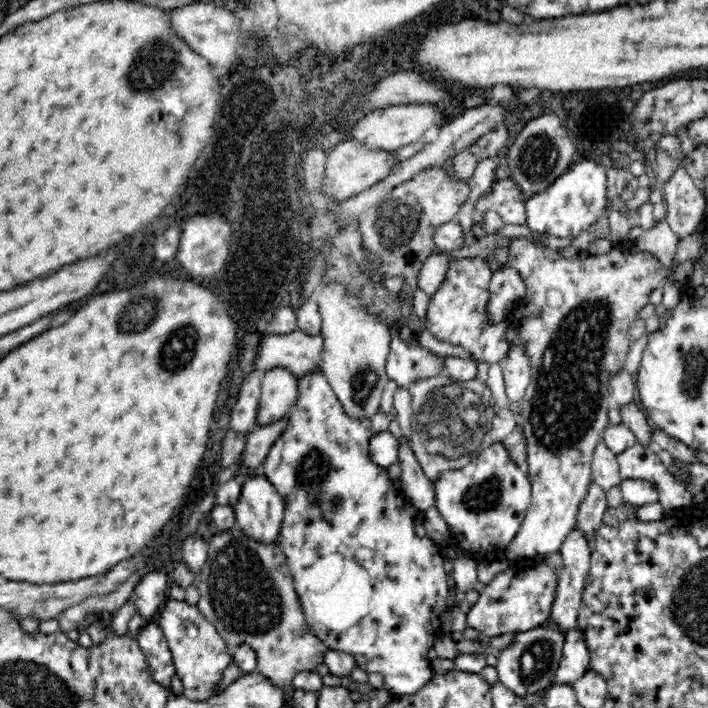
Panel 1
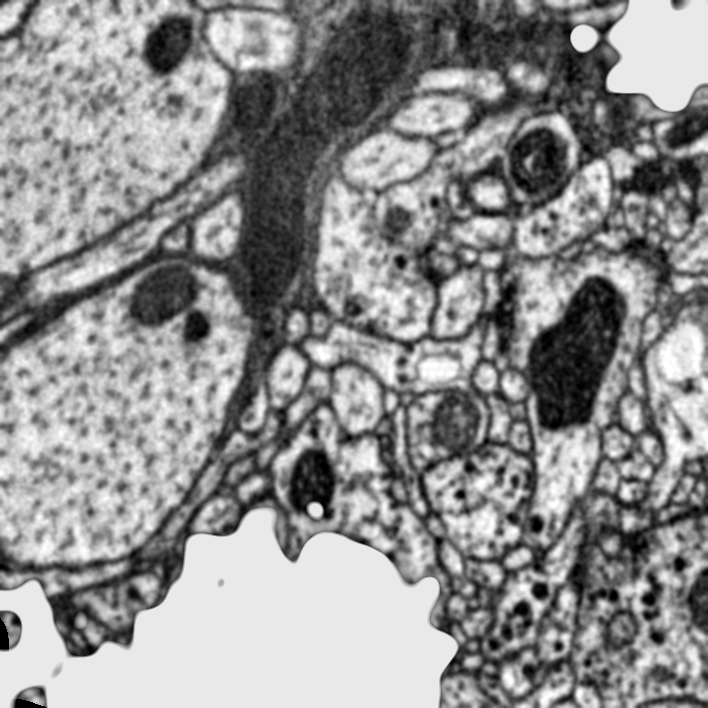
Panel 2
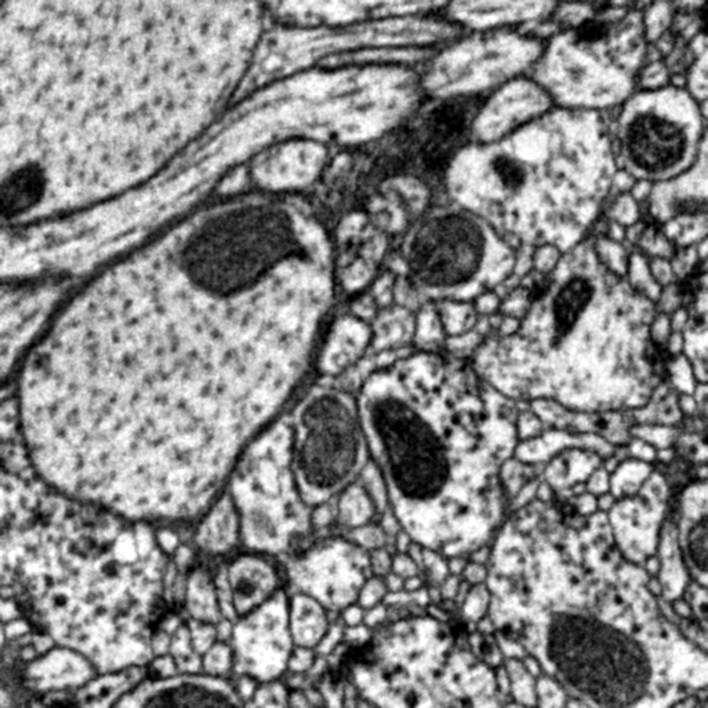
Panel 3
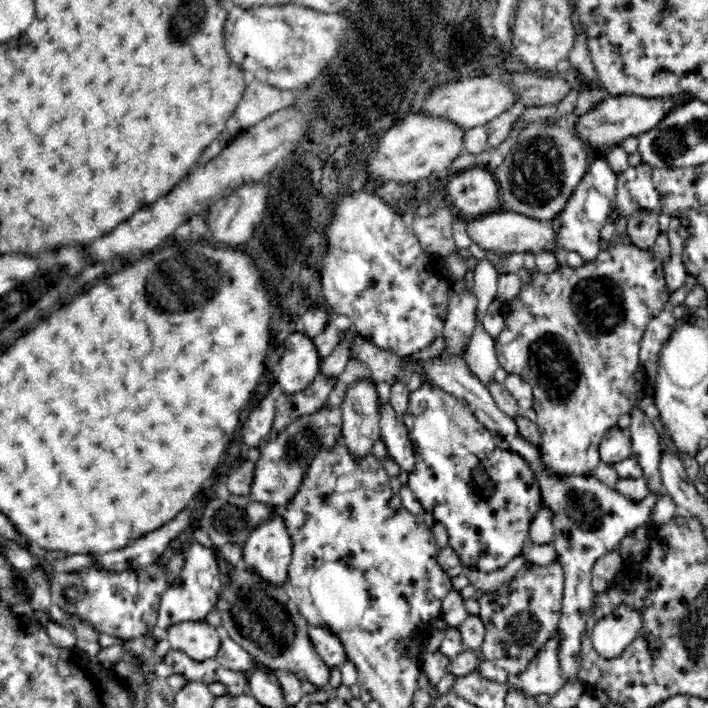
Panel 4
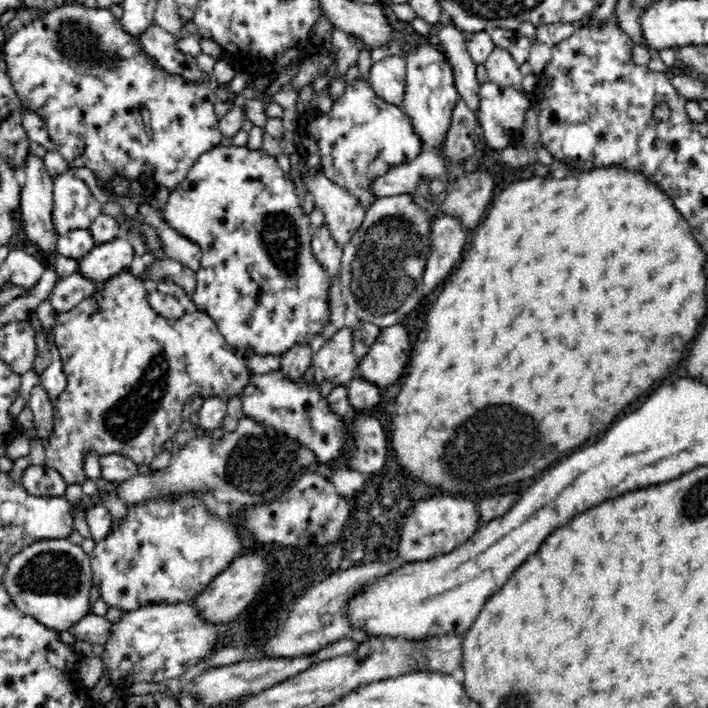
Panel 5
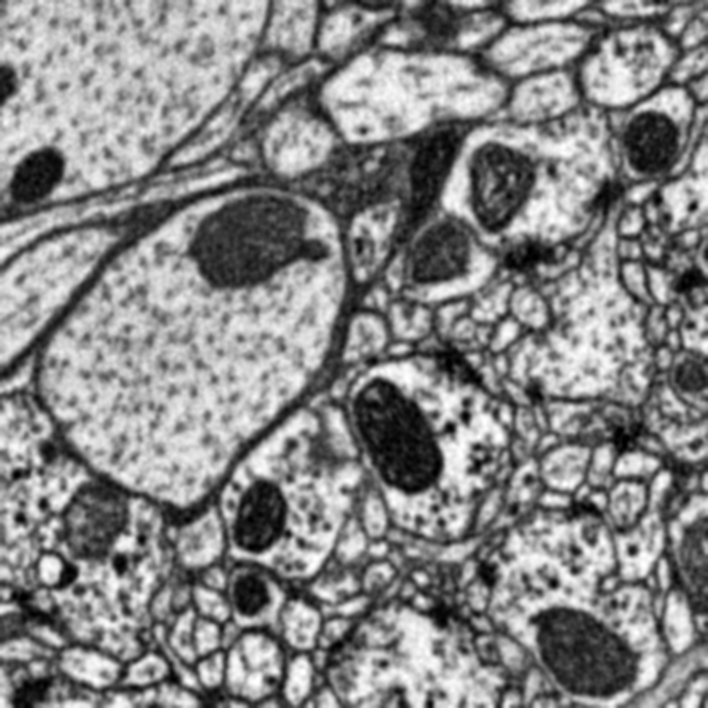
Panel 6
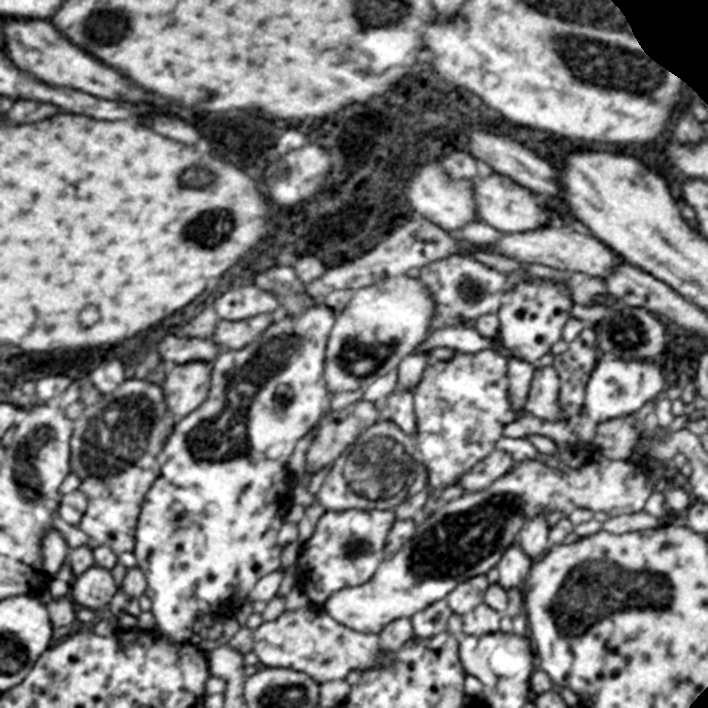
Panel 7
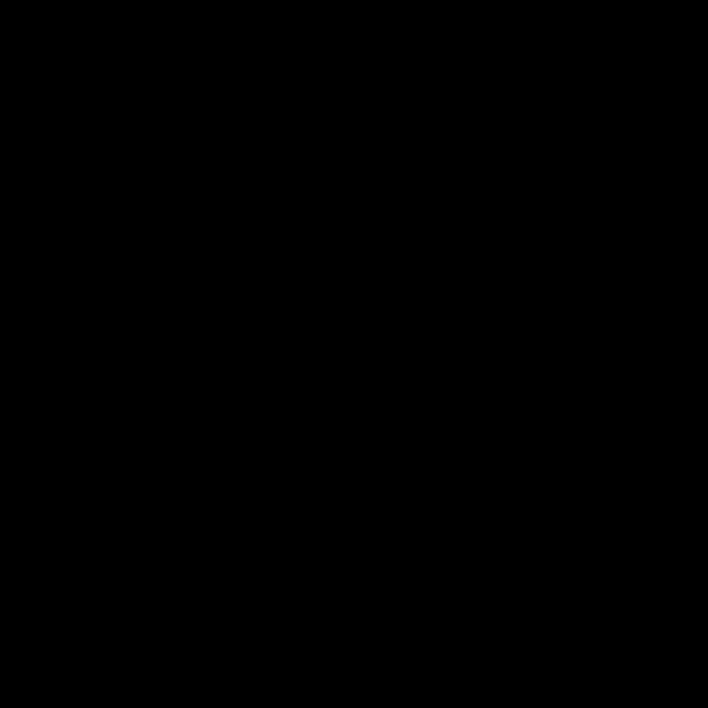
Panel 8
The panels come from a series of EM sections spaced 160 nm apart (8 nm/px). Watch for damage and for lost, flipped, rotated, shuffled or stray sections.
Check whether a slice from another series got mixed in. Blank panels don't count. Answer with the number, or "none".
none

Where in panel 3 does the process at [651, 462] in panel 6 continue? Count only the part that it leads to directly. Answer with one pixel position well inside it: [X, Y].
[540, 451]

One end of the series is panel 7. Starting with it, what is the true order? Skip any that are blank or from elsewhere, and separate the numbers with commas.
7, 1, 2, 4, 5, 3, 6

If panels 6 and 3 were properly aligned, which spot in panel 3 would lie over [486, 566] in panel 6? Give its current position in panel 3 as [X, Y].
[486, 566]

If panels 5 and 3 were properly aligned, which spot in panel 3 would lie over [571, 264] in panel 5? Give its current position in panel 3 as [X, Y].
[134, 437]

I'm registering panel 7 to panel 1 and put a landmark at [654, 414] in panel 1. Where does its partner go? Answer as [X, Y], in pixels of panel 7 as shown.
[530, 604]

